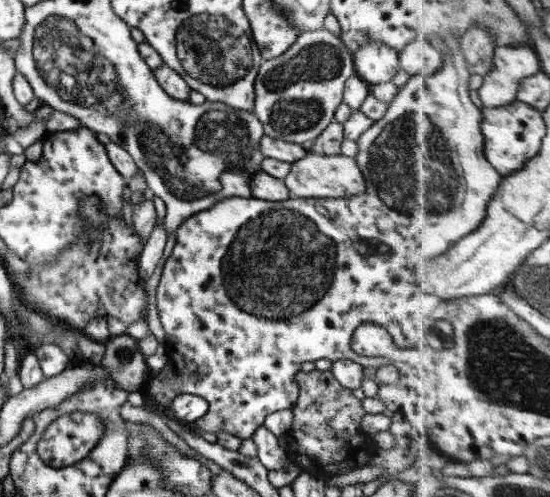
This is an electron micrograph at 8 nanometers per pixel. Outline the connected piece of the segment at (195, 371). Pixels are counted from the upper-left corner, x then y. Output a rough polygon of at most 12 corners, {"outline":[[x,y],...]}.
{"outline":[[462,34],[355,138],[364,193],[189,216],[146,398],[250,439],[302,362],[438,317],[505,177]]}

